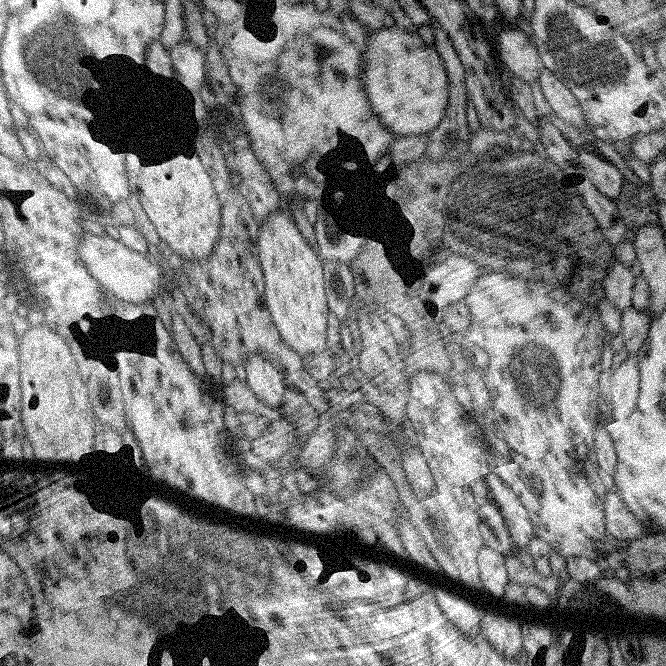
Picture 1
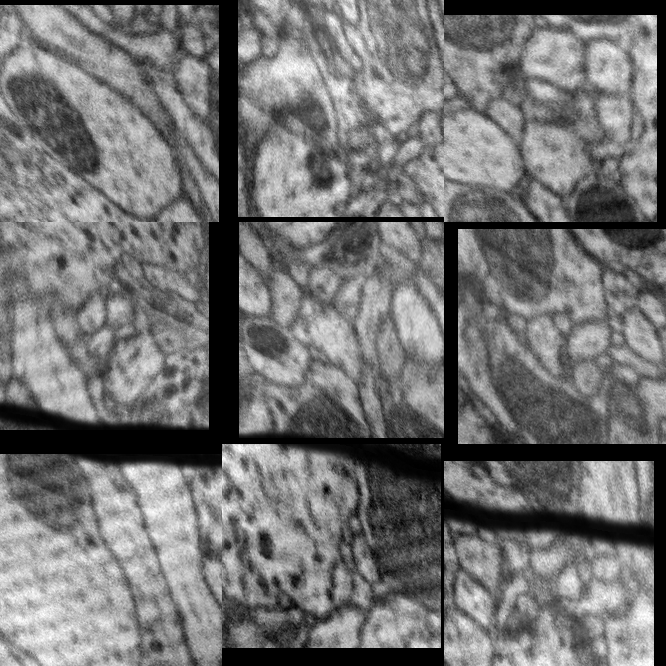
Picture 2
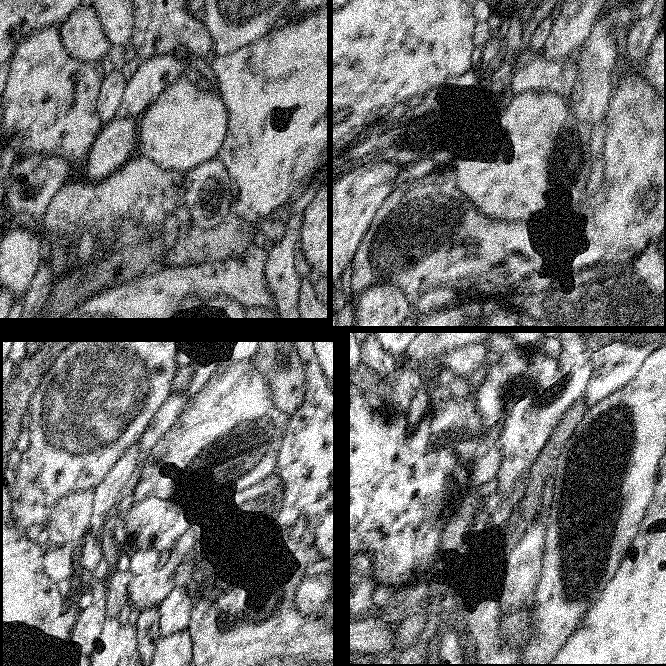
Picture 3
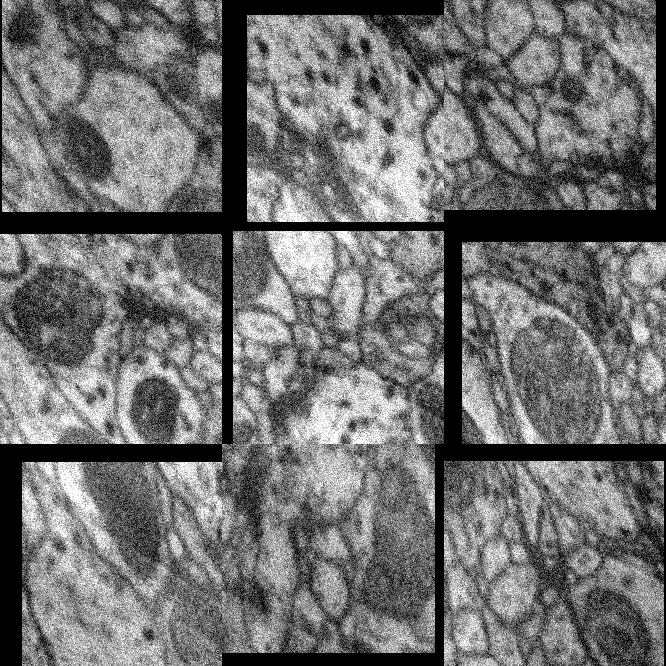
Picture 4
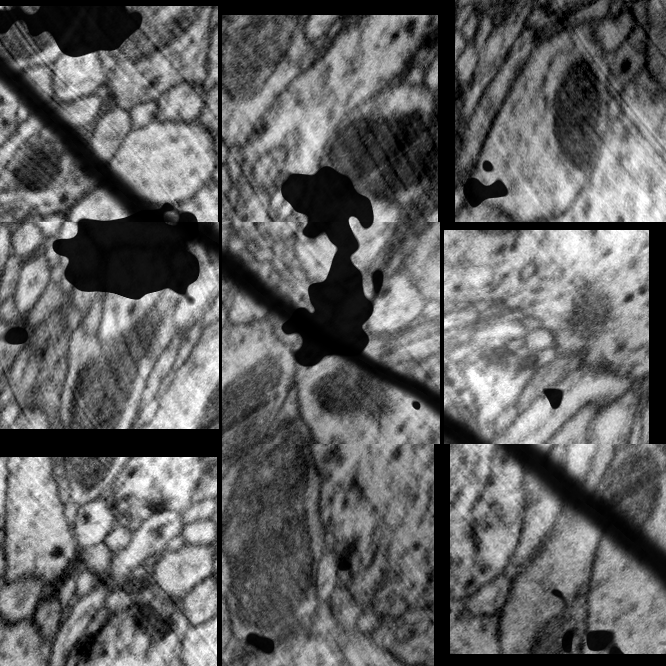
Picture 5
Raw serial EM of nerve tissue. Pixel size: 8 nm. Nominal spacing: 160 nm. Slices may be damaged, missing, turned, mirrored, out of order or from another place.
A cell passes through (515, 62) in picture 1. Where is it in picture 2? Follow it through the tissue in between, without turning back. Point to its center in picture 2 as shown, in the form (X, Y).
(605, 67)

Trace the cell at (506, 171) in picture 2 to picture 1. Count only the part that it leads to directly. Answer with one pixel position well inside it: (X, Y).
(406, 79)

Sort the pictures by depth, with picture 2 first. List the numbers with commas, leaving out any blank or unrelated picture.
2, 5, 3, 4, 1

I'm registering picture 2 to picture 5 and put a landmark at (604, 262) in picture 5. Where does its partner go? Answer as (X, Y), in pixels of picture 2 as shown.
(63, 230)

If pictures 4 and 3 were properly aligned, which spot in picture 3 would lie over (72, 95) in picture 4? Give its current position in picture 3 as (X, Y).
(563, 121)

